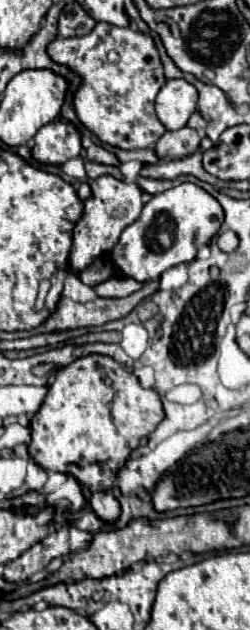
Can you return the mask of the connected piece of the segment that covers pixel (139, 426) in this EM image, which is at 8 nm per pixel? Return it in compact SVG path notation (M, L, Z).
M89 354L77 358L73 364L61 368L57 372L55 382L49 386L49 392L39 408L39 412L31 420L31 444L29 454L31 458L43 466L45 470L67 472L73 474L81 484L85 484L91 492L89 506L93 512L107 524L113 524L121 516L119 502L113 498L113 480L117 476L119 466L129 460L131 452L139 446L141 438L149 436L157 424L165 418L163 402L157 390L143 388L137 376L103 354Z

